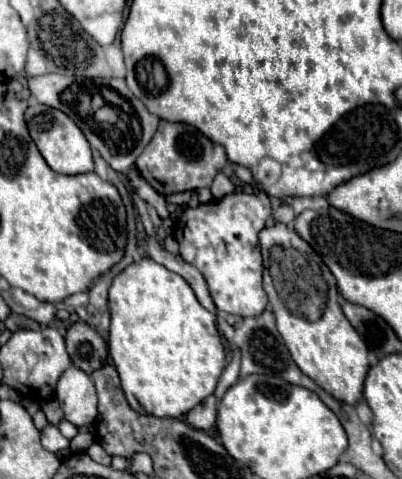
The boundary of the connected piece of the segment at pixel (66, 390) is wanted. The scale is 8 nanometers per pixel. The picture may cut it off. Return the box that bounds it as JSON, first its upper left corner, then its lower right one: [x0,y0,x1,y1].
[57,365,97,427]

